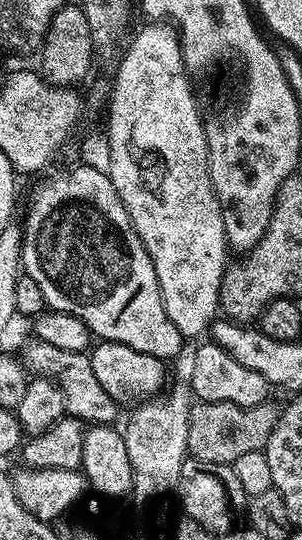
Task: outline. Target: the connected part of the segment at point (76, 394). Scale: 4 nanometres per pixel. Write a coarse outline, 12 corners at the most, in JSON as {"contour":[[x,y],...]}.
{"contour":[[31,340],[20,362],[66,396],[66,414],[110,424],[118,403],[96,380],[89,353]]}

